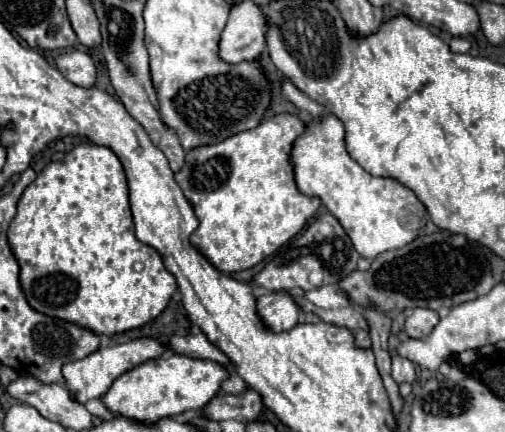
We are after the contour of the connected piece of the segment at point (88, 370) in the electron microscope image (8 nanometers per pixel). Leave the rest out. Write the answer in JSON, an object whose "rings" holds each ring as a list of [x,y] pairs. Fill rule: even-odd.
{"rings":[[[139,338],[139,340],[125,342],[125,344],[99,348],[93,354],[89,354],[87,358],[81,358],[81,360],[75,360],[75,362],[67,362],[63,366],[63,376],[65,376],[67,390],[81,404],[85,404],[87,400],[93,400],[93,398],[101,398],[121,374],[125,374],[127,370],[131,370],[131,368],[135,368],[135,366],[139,366],[139,364],[143,364],[147,360],[159,358],[165,350],[167,350],[165,344],[161,344],[161,342],[153,340],[153,338]]]}

